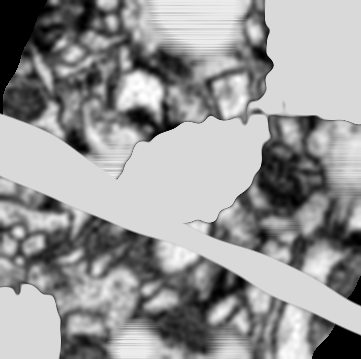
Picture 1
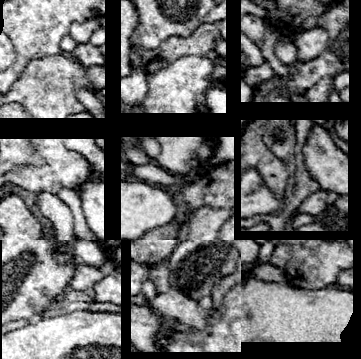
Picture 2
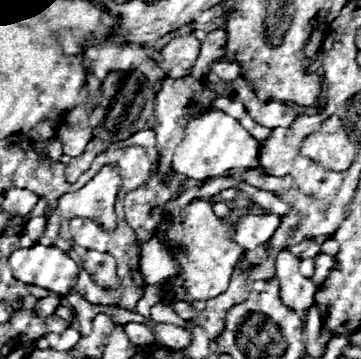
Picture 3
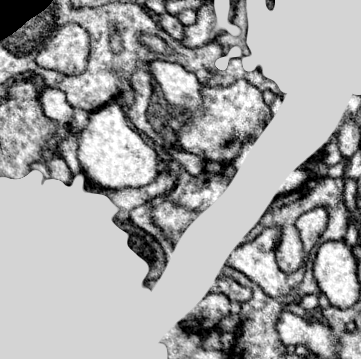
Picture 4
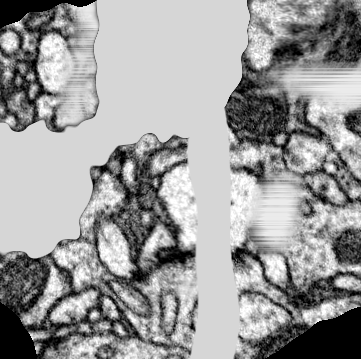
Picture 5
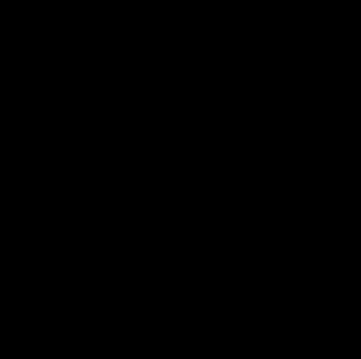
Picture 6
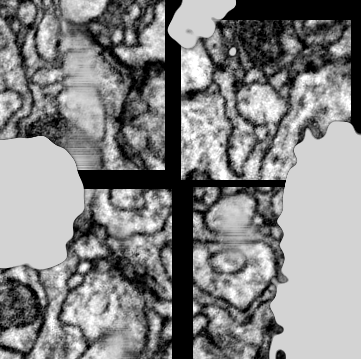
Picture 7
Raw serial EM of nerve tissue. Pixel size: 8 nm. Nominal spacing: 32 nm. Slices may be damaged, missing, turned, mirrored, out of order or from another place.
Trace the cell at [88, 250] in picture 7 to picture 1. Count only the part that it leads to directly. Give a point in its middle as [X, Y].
[73, 53]

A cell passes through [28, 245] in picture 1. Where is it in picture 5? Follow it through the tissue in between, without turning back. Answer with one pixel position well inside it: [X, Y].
[109, 310]

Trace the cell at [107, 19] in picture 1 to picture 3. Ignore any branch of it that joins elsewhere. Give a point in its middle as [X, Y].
[140, 335]

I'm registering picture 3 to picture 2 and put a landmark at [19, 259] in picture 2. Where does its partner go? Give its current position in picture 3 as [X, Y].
[280, 28]

